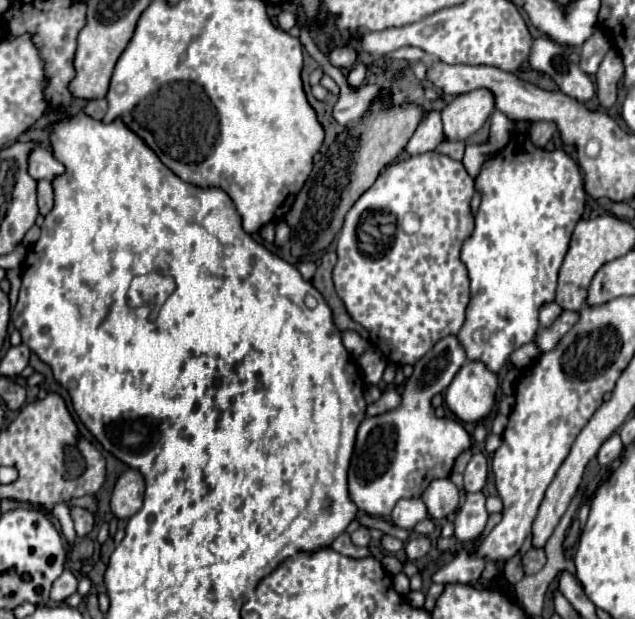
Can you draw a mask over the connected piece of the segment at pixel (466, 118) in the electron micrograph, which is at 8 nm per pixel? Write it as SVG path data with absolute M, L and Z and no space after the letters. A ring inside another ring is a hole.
M475 89L459 95L443 111L443 131L449 141L465 141L495 111L495 97L489 89Z

